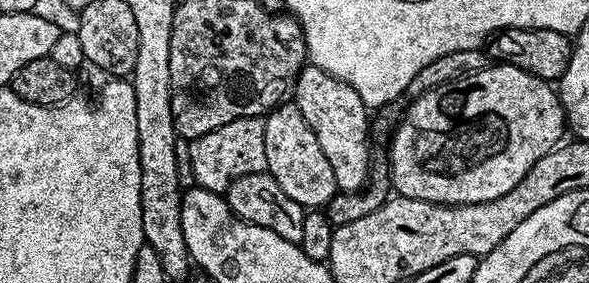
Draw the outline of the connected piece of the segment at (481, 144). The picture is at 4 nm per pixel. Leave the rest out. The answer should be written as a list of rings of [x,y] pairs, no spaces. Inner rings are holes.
[[[488,64],[481,72],[465,76],[461,80],[453,80],[449,84],[434,86],[432,90],[425,91],[414,99],[415,103],[407,110],[407,115],[399,122],[399,127],[395,130],[395,135],[391,138],[391,158],[389,157],[389,178],[400,195],[413,200],[425,200],[426,202],[436,202],[442,206],[460,206],[461,204],[481,204],[489,200],[497,200],[497,196],[505,196],[505,192],[517,188],[521,184],[521,179],[525,177],[525,172],[541,160],[541,156],[554,150],[556,146],[564,141],[565,127],[567,126],[567,116],[563,113],[563,105],[559,99],[559,91],[544,78],[533,76],[516,66],[506,64]]]

